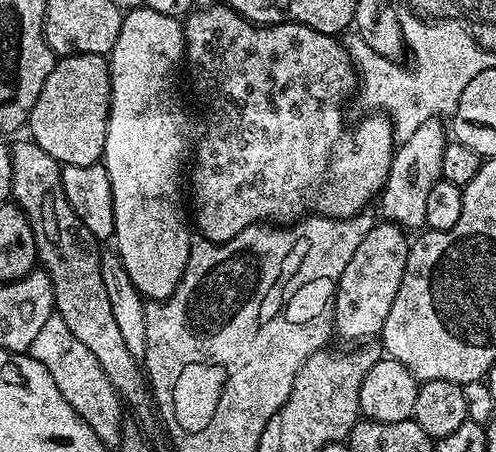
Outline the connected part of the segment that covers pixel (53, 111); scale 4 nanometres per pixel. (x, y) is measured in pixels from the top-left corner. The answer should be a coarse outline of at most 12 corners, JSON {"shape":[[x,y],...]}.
{"shape":[[54,63],[29,137],[62,166],[102,162],[110,63]]}

